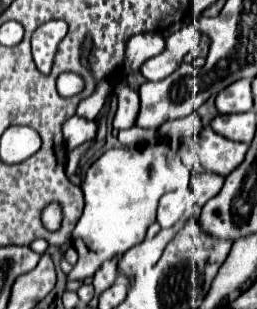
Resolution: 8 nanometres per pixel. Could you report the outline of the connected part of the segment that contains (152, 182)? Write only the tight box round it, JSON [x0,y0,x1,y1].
[69,148,185,280]

